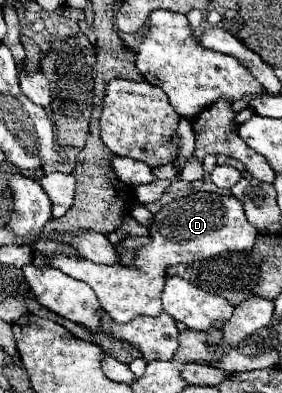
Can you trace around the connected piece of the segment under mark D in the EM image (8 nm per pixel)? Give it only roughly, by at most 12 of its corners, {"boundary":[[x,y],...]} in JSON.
{"boundary":[[233,196],[163,206],[135,266],[53,254],[127,324],[159,316],[165,268],[243,252],[257,230]]}

